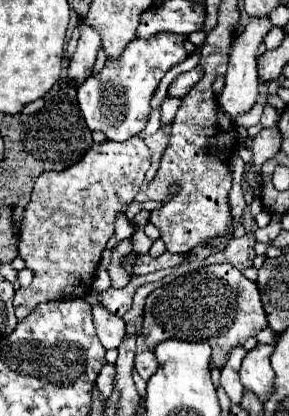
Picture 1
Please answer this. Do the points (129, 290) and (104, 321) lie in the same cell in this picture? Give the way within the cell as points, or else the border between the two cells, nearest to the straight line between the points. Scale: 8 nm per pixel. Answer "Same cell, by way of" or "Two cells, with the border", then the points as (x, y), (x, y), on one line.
Two cells, with the border (92, 305), (100, 303), (100, 305), (106, 306), (107, 310), (115, 314), (115, 316), (123, 317)

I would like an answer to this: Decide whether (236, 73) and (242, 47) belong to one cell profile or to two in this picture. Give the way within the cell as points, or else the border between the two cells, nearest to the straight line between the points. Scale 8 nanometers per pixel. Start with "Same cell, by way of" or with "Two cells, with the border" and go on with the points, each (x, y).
Same cell, by way of (239, 61)

